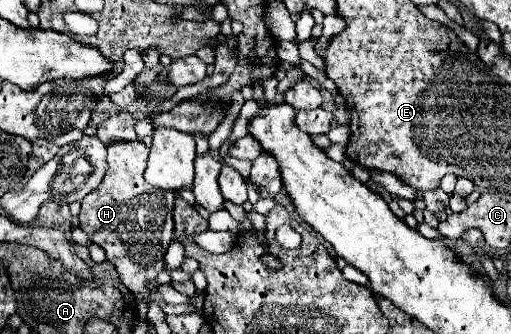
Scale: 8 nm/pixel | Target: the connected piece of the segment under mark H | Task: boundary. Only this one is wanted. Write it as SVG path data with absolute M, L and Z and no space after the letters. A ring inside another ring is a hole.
M116 140L108 144L108 172L102 184L82 200L80 228L92 242L106 250L106 258L116 266L122 284L136 298L152 298L148 284L164 268L164 254L174 240L172 208L174 190L158 190L144 180L148 146L140 140Z

